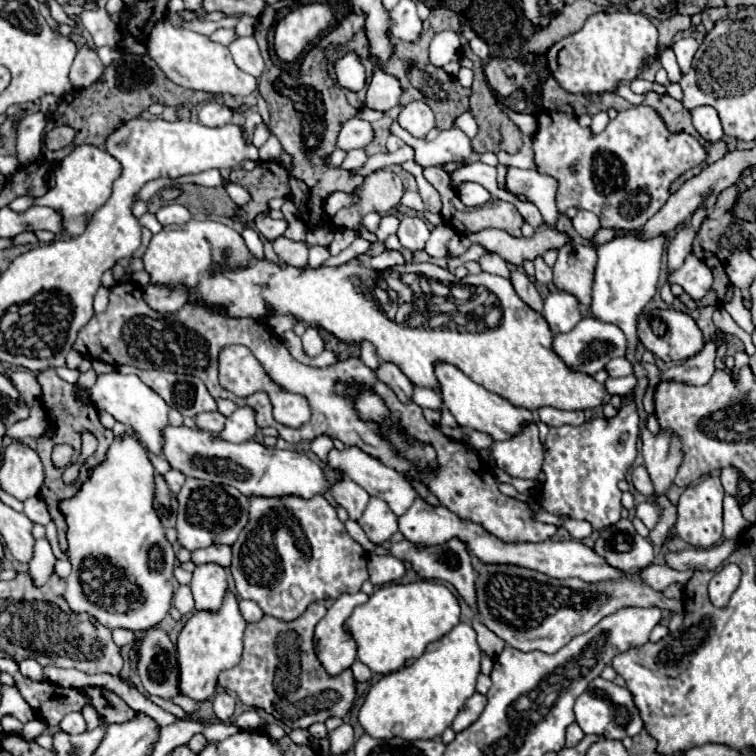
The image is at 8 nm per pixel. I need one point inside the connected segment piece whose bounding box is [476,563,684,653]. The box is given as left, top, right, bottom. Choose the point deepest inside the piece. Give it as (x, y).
(530, 611)

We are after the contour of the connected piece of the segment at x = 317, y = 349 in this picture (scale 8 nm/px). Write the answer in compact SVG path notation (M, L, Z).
M314 327L306 329L306 333L302 335L302 345L304 345L304 353L308 357L318 357L324 351L324 341Z

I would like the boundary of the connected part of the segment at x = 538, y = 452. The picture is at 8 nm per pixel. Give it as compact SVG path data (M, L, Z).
M526 423L522 429L506 441L494 441L488 449L480 451L484 461L494 461L512 477L536 479L542 467L542 443L538 439L536 423Z

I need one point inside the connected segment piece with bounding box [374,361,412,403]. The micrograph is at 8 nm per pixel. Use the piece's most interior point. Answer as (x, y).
(388, 373)

